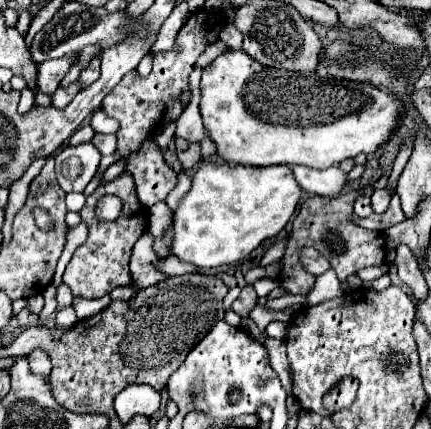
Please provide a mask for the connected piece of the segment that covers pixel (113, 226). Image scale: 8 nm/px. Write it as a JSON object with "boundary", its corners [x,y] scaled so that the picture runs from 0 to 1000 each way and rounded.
{"boundary":[[[278,406],[269,420],[232,429],[218,452],[209,452],[200,462],[195,485],[186,490],[186,508],[190,517],[204,527],[204,559],[172,587],[167,606],[153,620],[148,634],[148,662],[167,676],[167,685],[176,695],[237,695],[246,685],[260,681],[260,671],[269,667],[297,667],[302,662],[302,629],[297,629],[297,611],[302,611],[302,583],[311,573],[311,564],[329,550],[329,541],[339,541],[343,531],[343,499],[339,485],[329,485],[329,476],[311,476],[311,466],[292,466],[283,480],[283,499],[265,513],[265,517],[237,517],[223,503],[223,476],[232,471],[232,462],[241,457],[316,457],[316,438],[311,438],[311,420],[302,406]]]}

